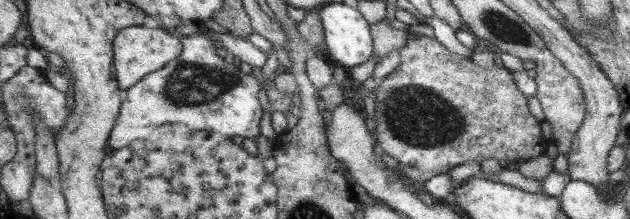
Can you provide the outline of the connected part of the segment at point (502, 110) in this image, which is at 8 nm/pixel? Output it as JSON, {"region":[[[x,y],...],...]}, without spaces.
{"region":[[[407,32],[408,40],[406,40],[406,46],[398,49],[398,66],[393,68],[386,76],[378,82],[378,86],[375,88],[375,107],[373,118],[375,119],[375,137],[378,140],[381,152],[392,156],[397,162],[396,170],[407,182],[426,183],[428,179],[440,174],[447,174],[454,166],[458,164],[464,164],[472,160],[472,162],[482,162],[488,158],[494,158],[498,162],[502,160],[510,161],[524,161],[532,158],[538,158],[545,154],[544,148],[549,144],[544,144],[544,138],[542,138],[542,132],[540,132],[540,124],[538,120],[534,120],[526,108],[526,98],[522,96],[522,92],[514,86],[512,82],[512,76],[508,74],[508,70],[504,67],[498,68],[493,66],[494,70],[480,70],[478,66],[474,66],[474,63],[468,62],[466,58],[458,56],[458,54],[452,54],[448,52],[442,44],[438,46],[435,38],[426,38],[424,35],[415,35],[414,33]]]}

